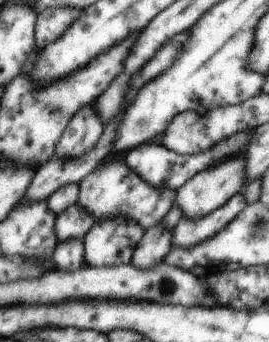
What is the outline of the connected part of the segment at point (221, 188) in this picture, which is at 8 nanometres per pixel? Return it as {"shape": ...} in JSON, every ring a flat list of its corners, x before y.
{"shape":[[240,156,236,160,228,158,224,164,218,164,202,174,198,174,194,180,190,180,186,186,182,186,176,196,176,206,182,210,184,218,188,218,188,220,204,218,243,192,244,184,246,184,244,174,246,174,244,172,244,158,240,158]]}

